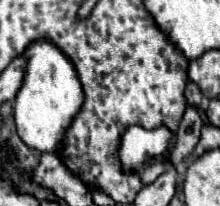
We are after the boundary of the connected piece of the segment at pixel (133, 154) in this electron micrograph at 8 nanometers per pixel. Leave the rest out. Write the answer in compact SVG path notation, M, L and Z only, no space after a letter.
M128 126L118 144L118 162L122 172L134 174L140 172L146 164L162 162L170 156L170 148L176 142L176 132L168 126L158 126L154 130L146 130L142 126Z

